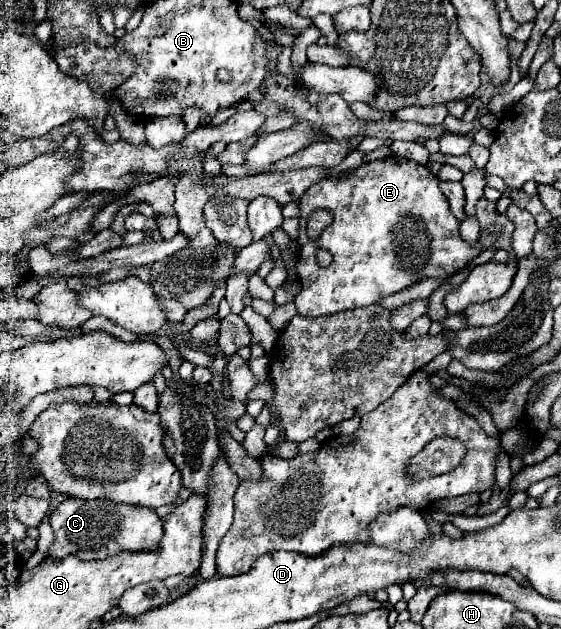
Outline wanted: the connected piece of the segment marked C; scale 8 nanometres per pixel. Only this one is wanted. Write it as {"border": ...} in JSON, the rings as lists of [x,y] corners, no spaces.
{"border":[[[64,499],[52,513],[50,525],[54,543],[48,549],[50,557],[76,555],[84,561],[104,559],[120,551],[148,551],[158,547],[162,539],[162,519],[148,507],[126,505],[110,499]]]}

